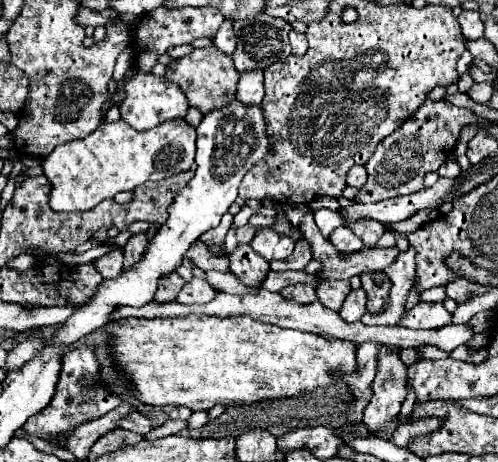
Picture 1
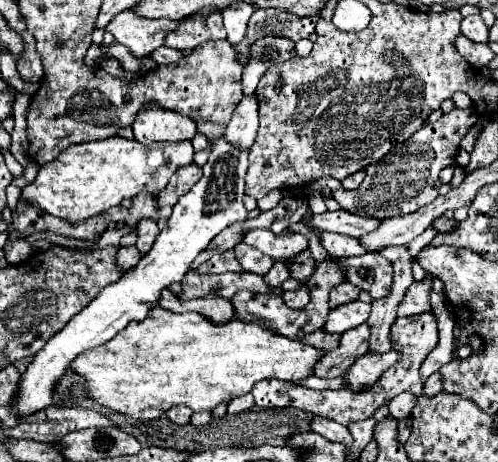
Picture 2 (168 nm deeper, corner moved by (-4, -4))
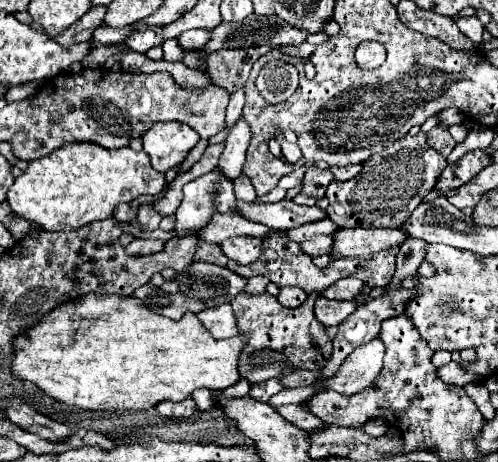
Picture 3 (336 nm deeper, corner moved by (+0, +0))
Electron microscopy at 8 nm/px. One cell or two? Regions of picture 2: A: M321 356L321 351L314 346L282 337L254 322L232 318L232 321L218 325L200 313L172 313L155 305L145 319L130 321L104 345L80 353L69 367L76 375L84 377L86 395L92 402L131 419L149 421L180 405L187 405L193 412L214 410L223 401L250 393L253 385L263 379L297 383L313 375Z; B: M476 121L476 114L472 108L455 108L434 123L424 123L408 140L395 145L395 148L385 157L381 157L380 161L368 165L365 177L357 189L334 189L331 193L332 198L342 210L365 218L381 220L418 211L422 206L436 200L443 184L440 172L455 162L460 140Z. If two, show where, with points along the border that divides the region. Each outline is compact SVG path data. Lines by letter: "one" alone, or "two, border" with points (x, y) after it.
A: one
B: one

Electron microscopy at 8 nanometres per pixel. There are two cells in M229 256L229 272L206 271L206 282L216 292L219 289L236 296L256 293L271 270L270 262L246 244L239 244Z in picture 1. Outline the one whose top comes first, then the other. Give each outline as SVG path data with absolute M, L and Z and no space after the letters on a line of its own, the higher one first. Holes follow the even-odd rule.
M239 244L229 256L229 272L236 275L248 288L254 290L261 288L261 282L271 270L270 262L265 261L250 245L246 244Z
M216 270L206 271L206 282L209 283L217 292L218 289L223 293L236 296L243 296L246 293L256 293L257 290L248 288L243 282L231 272L218 272Z

